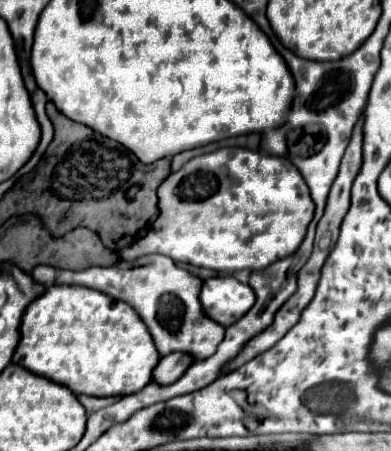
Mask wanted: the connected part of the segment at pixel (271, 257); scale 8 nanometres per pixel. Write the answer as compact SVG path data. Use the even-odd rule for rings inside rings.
M221 148L211 154L195 156L181 170L173 172L157 190L159 218L149 232L119 252L121 260L135 260L143 254L165 254L175 262L203 266L211 270L263 270L269 264L291 256L303 242L313 218L315 204L299 170L281 156L267 156L249 148Z

